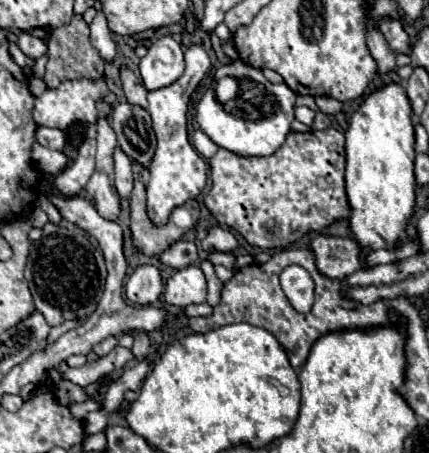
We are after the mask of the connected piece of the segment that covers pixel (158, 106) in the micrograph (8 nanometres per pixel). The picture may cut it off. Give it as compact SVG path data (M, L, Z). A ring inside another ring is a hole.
M192 44L186 48L186 70L184 74L170 86L158 88L148 92L148 112L152 116L152 126L158 138L158 150L156 158L150 166L150 182L148 182L148 218L154 226L164 226L168 222L170 212L176 206L182 206L190 198L198 198L202 190L206 188L206 162L200 158L200 154L192 148L188 142L186 132L186 110L188 100L194 92L194 88L200 84L204 74L210 70L210 58L202 44Z

